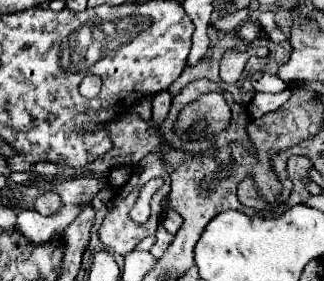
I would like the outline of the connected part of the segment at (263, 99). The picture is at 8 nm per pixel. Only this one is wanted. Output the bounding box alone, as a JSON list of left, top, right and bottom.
[248,88,290,118]

